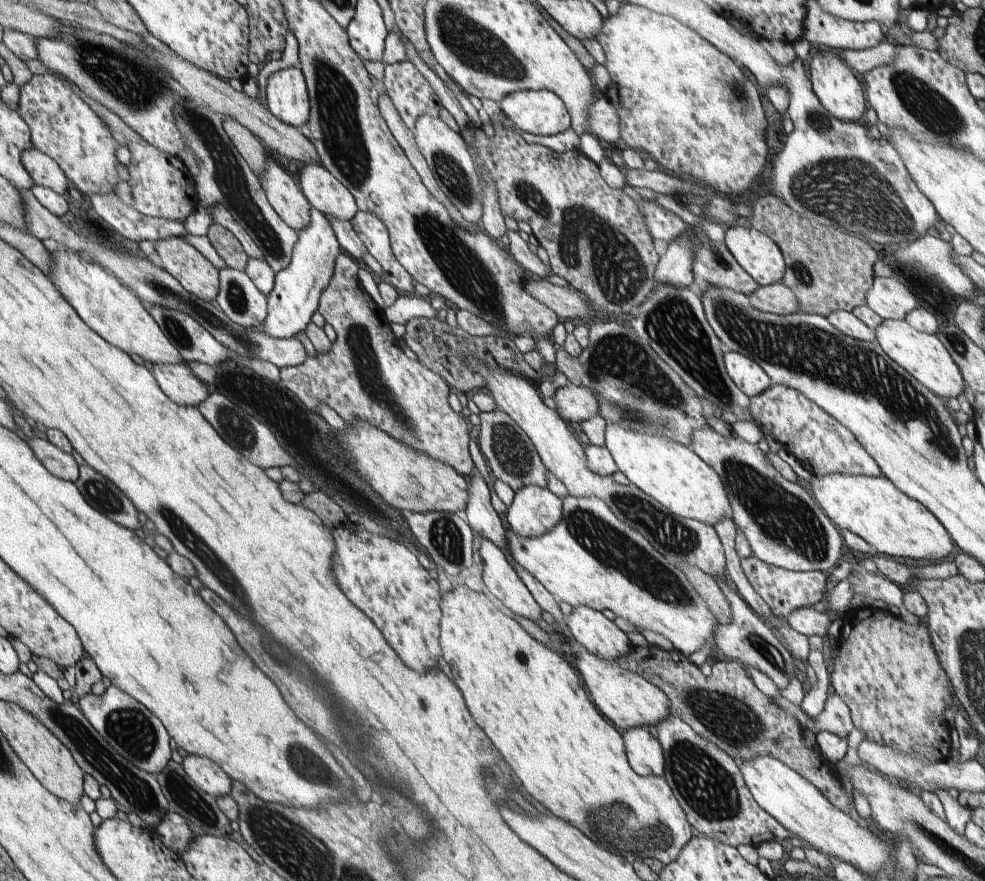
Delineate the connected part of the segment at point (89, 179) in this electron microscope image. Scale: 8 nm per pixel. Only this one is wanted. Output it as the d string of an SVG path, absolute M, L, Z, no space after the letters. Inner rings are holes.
M54 74L32 75L19 89L18 112L29 125L33 147L53 158L83 196L116 195L114 188L120 182L116 170L118 142L94 110Z

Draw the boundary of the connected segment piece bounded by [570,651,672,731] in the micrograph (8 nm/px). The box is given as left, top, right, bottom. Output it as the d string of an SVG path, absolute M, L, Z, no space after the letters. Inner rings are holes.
M584 652L582 655L572 656L572 662L585 678L590 696L594 704L601 709L605 716L618 728L628 731L634 727L658 726L671 714L671 700L653 682L646 680L639 674L623 669L616 661L604 660L595 654Z

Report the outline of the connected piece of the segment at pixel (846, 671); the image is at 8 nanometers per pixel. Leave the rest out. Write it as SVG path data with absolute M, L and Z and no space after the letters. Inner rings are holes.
M873 606L848 611L836 640L836 654L829 677L831 691L846 703L853 726L862 732L864 739L928 763L950 758L950 726L944 719L944 710L952 705L953 690L937 659L926 619L920 619L915 625L908 624L888 609Z

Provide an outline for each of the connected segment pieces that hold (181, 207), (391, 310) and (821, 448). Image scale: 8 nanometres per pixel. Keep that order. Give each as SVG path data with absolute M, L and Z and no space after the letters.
M129 143L128 149L134 161L127 167L131 176L128 184L131 186L136 210L151 217L184 223L186 217L200 206L196 180L189 173L189 169L178 157L170 156L150 143Z
M412 292L412 296L399 296L397 299L388 302L384 309L386 320L391 323L406 324L413 318L436 318L436 311L430 302Z
M773 384L760 395L749 397L749 403L753 422L766 434L772 434L782 444L785 454L788 457L796 457L813 475L840 473L882 476L878 463L862 448L853 432L843 427L801 392L786 385Z

